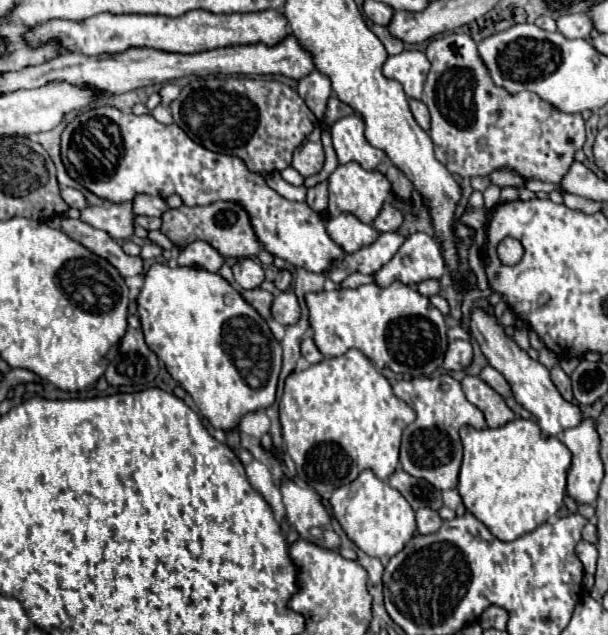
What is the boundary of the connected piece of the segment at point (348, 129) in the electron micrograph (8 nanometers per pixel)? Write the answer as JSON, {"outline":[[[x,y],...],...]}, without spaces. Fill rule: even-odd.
{"outline":[[[348,115],[332,125],[332,143],[340,163],[356,161],[366,171],[374,171],[384,157],[382,149],[372,147],[364,137],[364,121],[360,115]]]}

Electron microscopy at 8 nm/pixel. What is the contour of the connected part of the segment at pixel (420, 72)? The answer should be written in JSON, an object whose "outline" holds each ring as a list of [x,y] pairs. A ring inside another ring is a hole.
{"outline":[[[412,49],[398,55],[390,55],[382,71],[384,77],[398,81],[410,99],[420,99],[426,75],[430,71],[430,61],[426,61],[424,53]]]}

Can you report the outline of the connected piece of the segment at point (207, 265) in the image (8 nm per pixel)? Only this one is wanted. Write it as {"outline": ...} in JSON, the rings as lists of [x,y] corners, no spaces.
{"outline":[[[200,239],[188,243],[178,257],[178,265],[196,265],[208,271],[218,271],[222,261],[224,257],[210,243],[200,241]]]}

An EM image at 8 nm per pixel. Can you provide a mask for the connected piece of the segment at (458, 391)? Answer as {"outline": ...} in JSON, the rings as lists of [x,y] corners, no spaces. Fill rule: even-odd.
{"outline":[[[450,375],[440,377],[418,377],[410,381],[400,381],[393,386],[394,394],[416,411],[416,421],[404,429],[400,463],[406,473],[418,479],[430,481],[436,489],[454,489],[458,483],[458,471],[462,463],[462,443],[458,429],[470,425],[474,429],[484,429],[486,419],[478,407],[474,407],[464,391],[460,381]]]}

